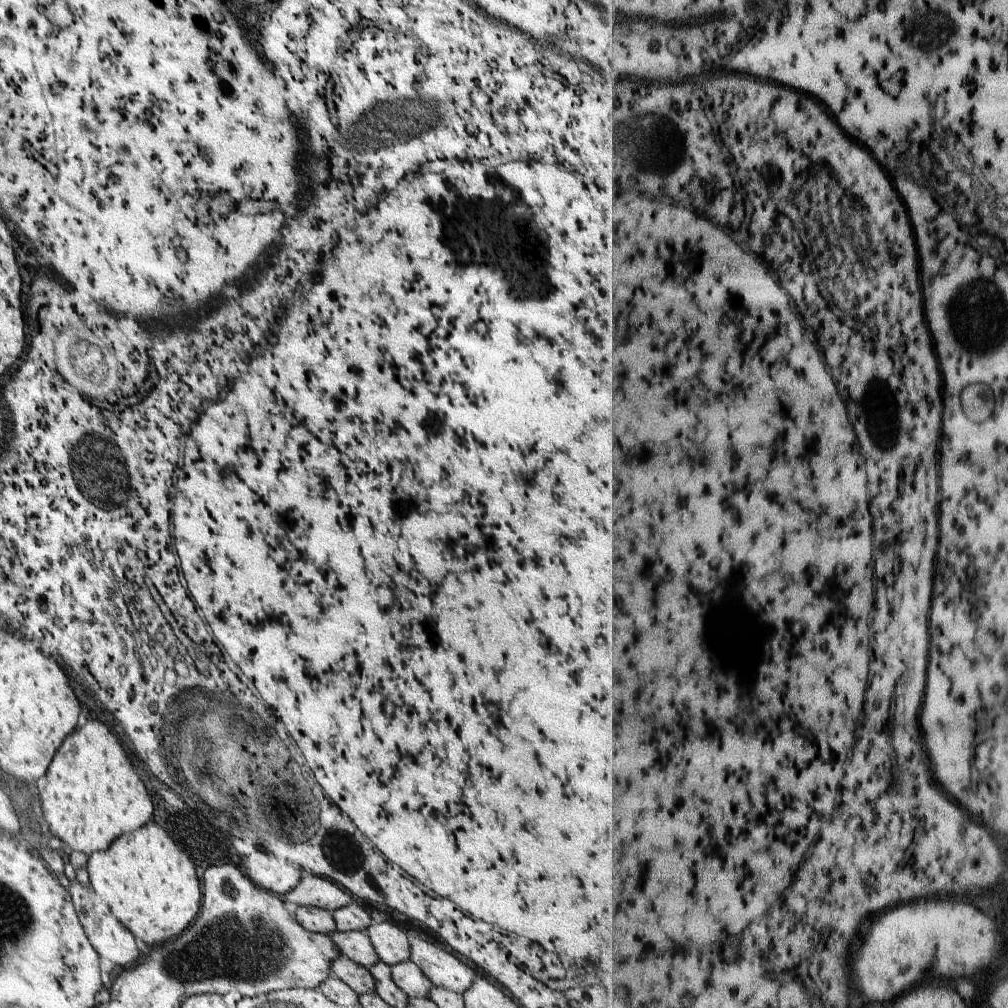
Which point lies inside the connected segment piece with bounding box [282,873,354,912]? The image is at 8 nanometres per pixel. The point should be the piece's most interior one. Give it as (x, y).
(312, 890)

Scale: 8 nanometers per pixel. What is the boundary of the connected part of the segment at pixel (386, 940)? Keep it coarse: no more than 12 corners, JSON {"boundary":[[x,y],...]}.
{"boundary":[[373,922],[364,932],[380,961],[411,960],[410,938],[398,926]]}

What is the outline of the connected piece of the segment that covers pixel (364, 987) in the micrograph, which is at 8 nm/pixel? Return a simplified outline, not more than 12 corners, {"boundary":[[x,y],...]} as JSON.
{"boundary":[[341,955],[331,974],[357,995],[376,990],[369,969]]}

